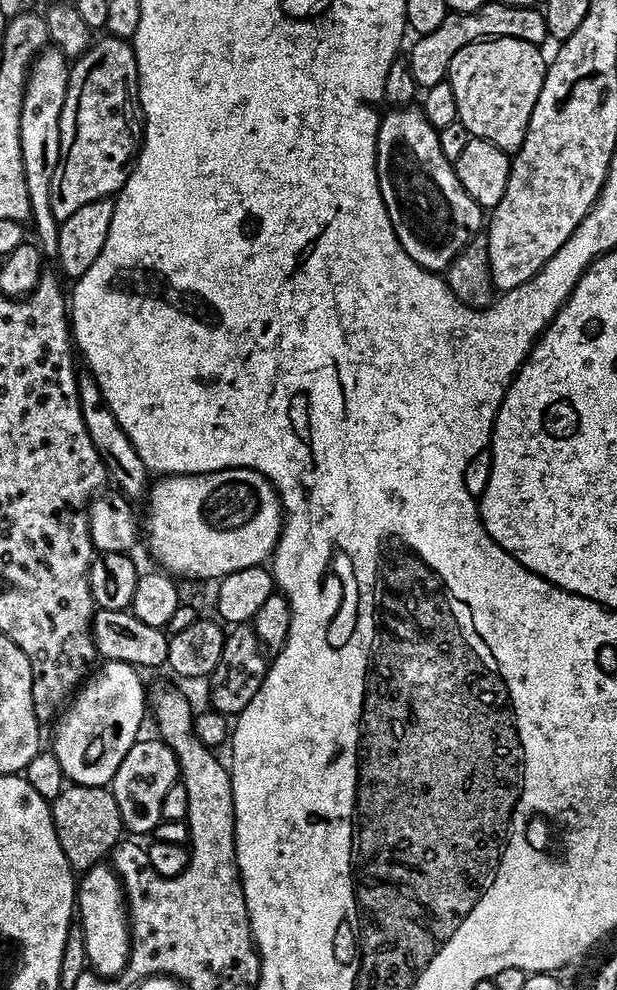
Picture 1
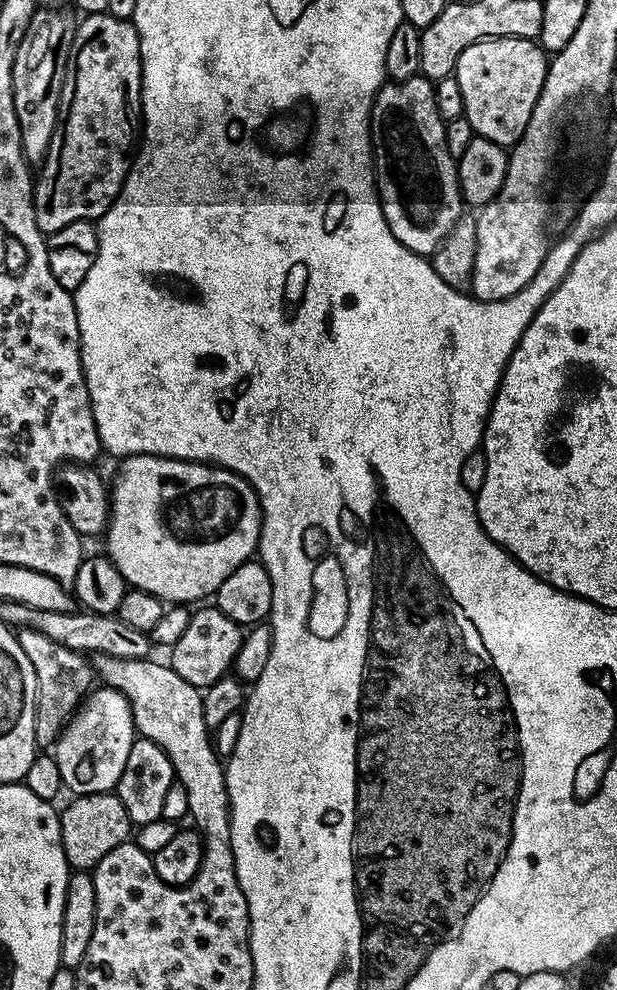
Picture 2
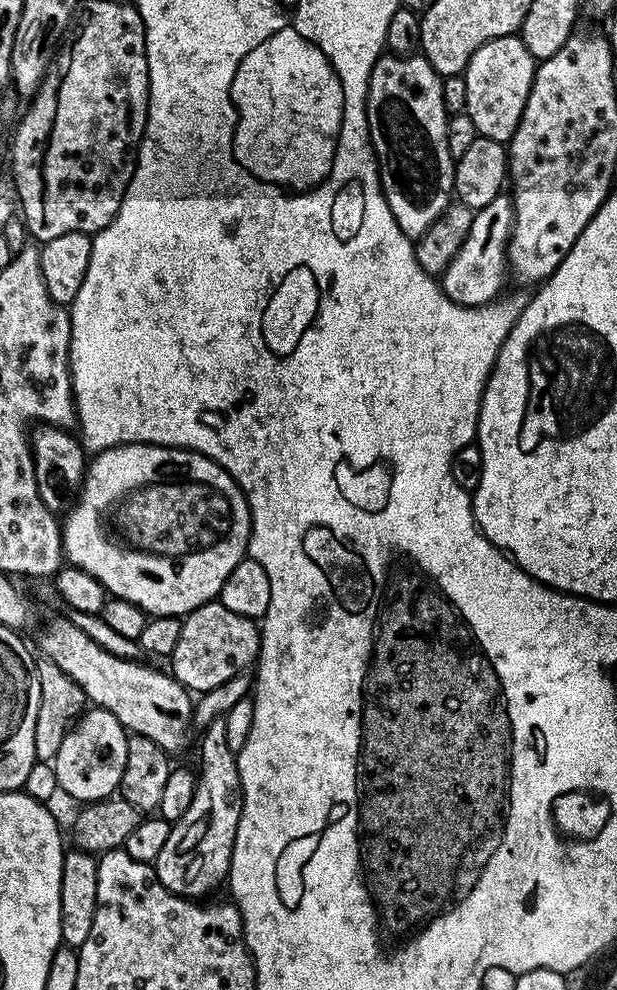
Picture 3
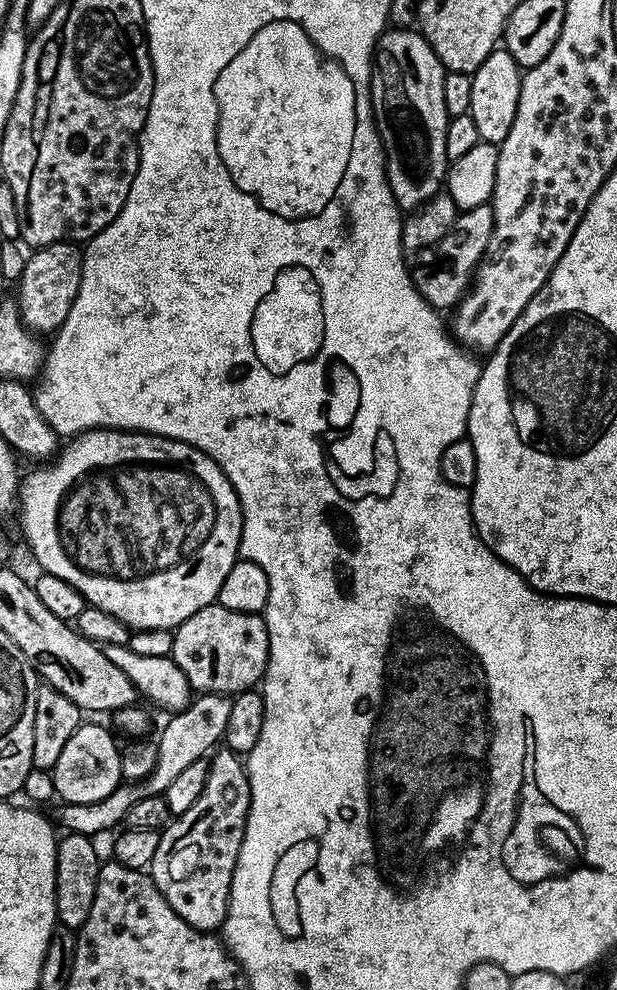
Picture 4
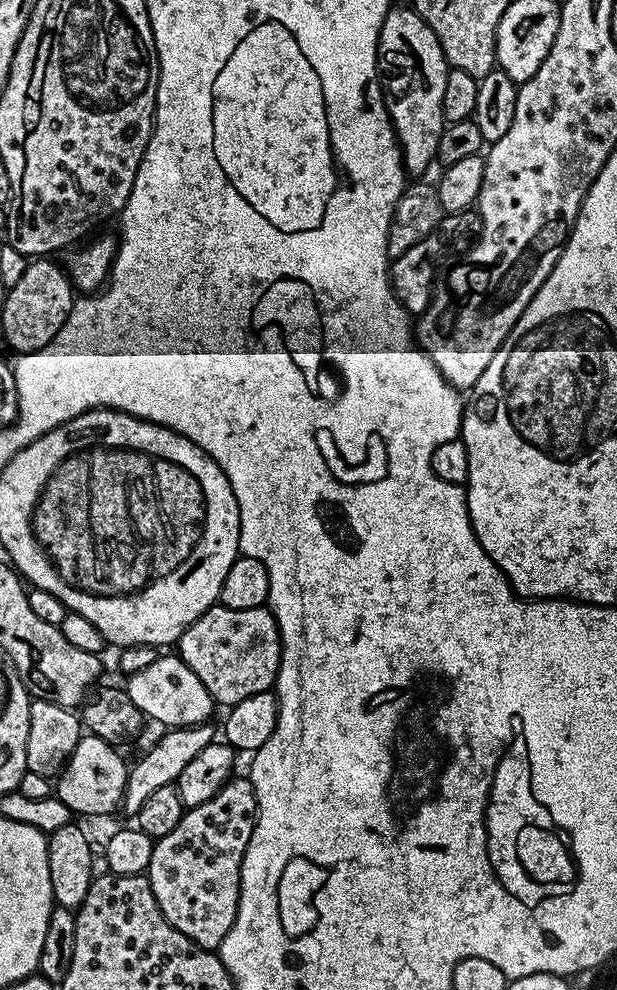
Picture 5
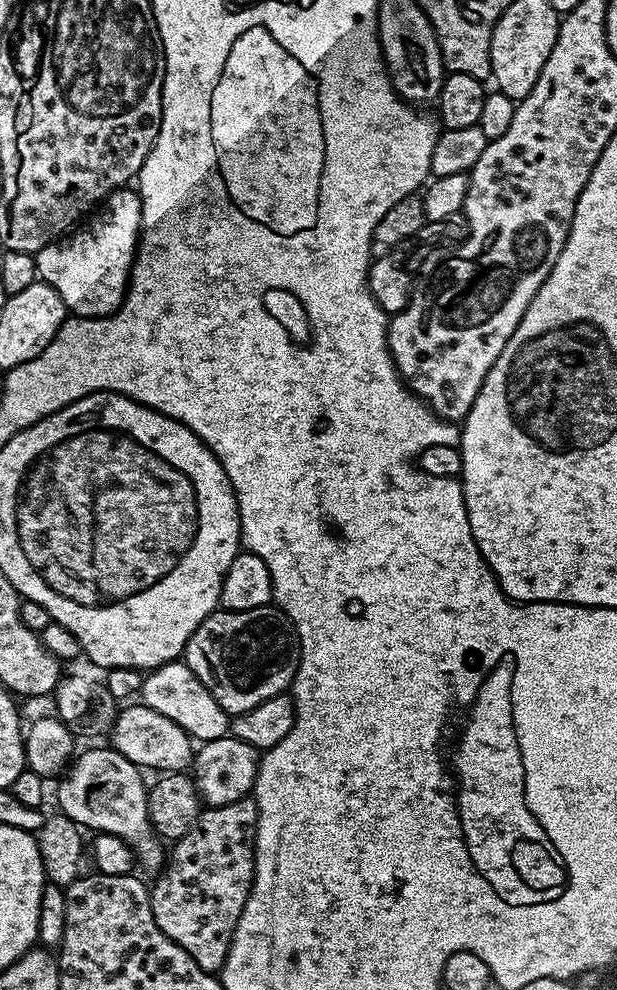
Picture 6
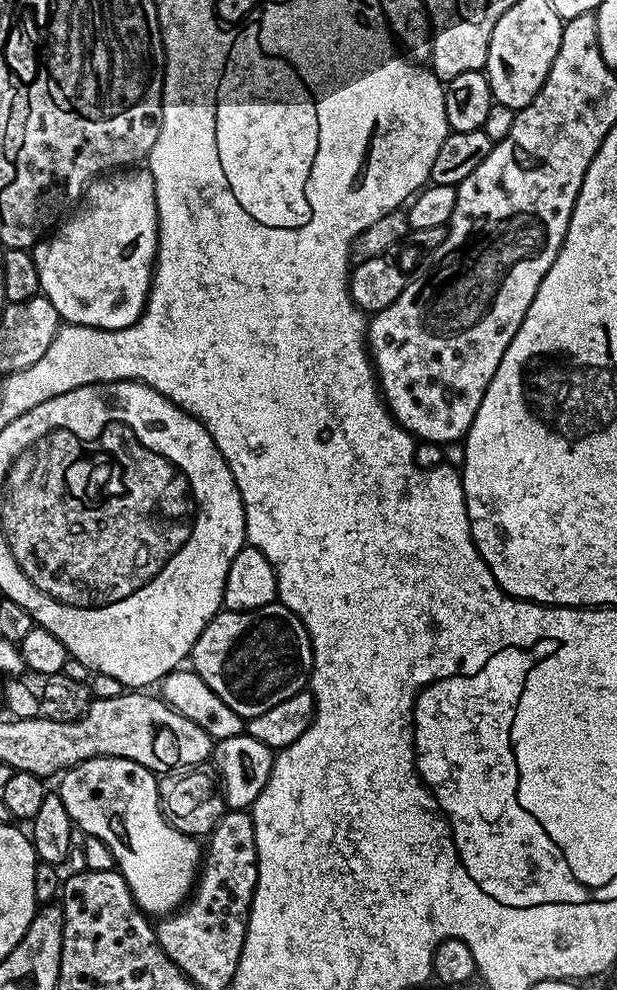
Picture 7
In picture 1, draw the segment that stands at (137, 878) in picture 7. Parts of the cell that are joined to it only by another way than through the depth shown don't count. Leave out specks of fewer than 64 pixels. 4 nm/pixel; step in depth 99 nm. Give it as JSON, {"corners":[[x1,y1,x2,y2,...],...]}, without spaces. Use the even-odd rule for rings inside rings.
{"corners":[[104,660,63,709,55,725,56,741,50,748,58,762,62,762,62,770,71,783,99,788,111,785,122,758,126,758,130,746,141,735,140,723,144,716,146,720,146,692,144,696,139,675,131,664]]}

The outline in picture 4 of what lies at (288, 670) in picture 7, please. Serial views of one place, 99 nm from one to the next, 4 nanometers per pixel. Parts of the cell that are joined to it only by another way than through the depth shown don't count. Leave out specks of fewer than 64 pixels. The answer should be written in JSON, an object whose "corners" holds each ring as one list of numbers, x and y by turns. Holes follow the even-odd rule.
{"corners":[[218,602,207,604,172,632,170,657,197,693,239,694,263,681,268,665,268,627,263,615,226,610]]}

